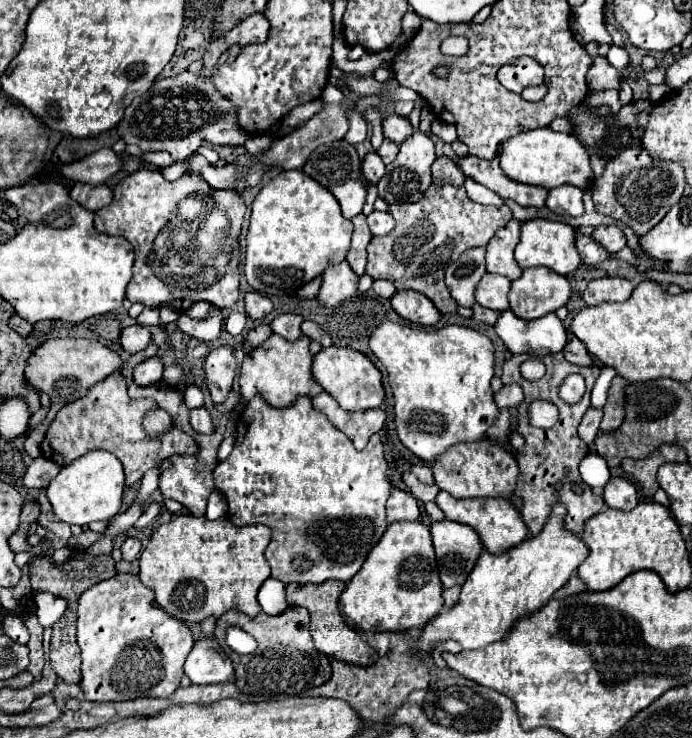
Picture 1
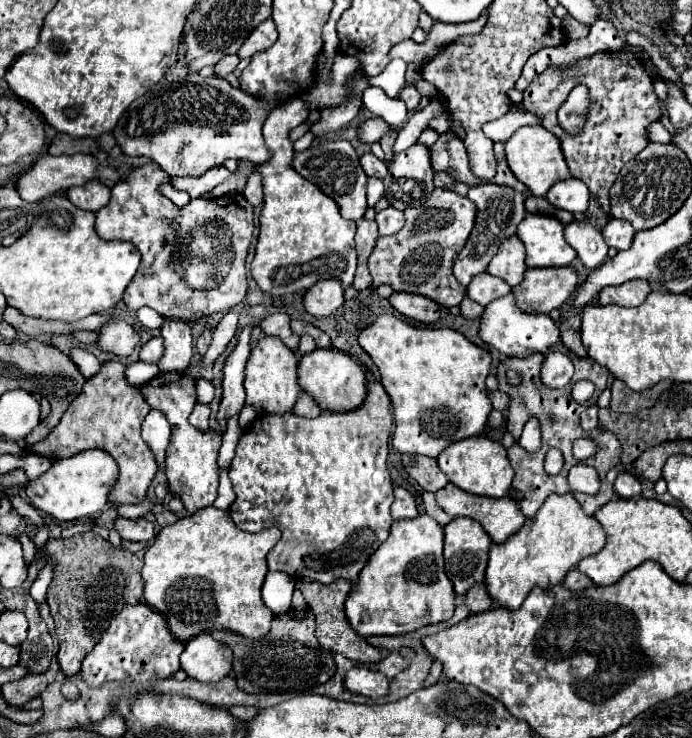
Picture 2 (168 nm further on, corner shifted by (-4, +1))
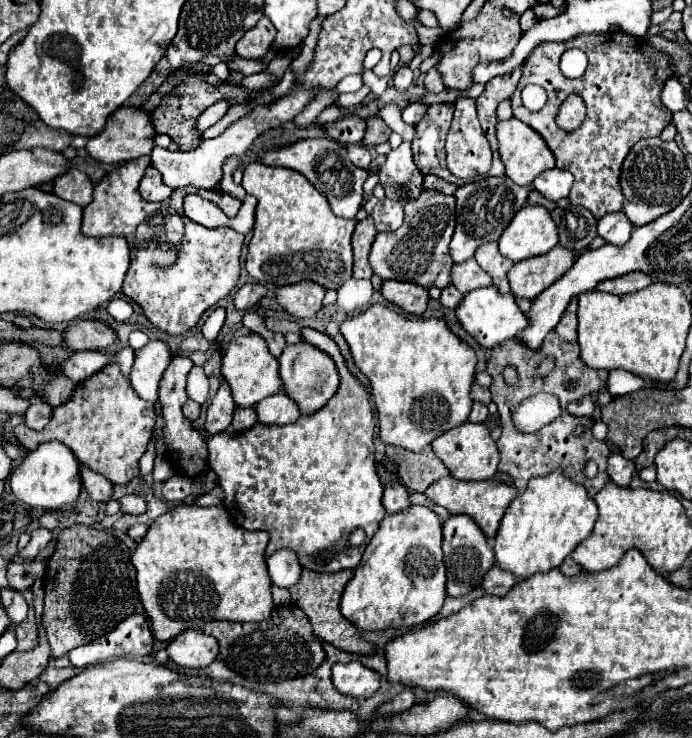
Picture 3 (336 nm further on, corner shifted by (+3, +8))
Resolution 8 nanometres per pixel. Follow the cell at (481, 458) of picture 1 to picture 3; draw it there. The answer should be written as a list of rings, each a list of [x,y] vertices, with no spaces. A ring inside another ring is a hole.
[[[476,423],[458,425],[450,429],[448,433],[440,435],[438,439],[434,439],[432,449],[436,457],[448,467],[450,475],[460,481],[488,481],[498,471],[498,463],[500,463],[498,447],[494,439],[490,437],[490,431],[484,425],[476,425]]]

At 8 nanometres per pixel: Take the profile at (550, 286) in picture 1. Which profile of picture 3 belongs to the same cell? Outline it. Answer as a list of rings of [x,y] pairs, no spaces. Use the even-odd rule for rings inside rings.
[[[554,247],[548,255],[540,255],[540,259],[524,259],[514,263],[508,271],[510,289],[516,297],[536,299],[540,291],[546,291],[552,283],[556,283],[570,267],[574,265],[574,253],[564,247]]]

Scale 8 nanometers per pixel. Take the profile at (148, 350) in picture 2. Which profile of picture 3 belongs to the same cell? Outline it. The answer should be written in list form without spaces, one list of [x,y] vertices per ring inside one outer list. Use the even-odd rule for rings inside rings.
[[[140,330],[132,331],[129,335],[129,345],[136,351],[138,351],[138,349],[142,349],[142,347],[144,347],[149,340],[148,335],[146,335],[144,331]]]

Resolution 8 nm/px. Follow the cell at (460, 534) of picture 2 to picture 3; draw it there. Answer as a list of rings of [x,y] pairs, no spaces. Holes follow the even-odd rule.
[[[450,515],[450,519],[442,527],[442,533],[444,533],[444,545],[442,545],[444,565],[448,577],[446,589],[450,597],[460,597],[480,585],[484,573],[494,565],[494,553],[480,527],[468,515]]]

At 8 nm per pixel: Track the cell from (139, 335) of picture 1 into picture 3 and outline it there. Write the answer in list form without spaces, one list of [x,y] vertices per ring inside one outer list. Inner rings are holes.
[[[74,321],[64,331],[64,343],[72,351],[100,351],[116,339],[118,333],[104,321]]]

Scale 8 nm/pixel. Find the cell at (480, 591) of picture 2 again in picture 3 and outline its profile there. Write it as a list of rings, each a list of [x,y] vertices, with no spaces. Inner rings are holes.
[[[492,567],[484,575],[480,587],[482,587],[482,591],[486,595],[506,595],[512,589],[514,583],[516,583],[516,579],[514,579],[512,573],[506,573],[506,571],[498,569],[498,567]]]

